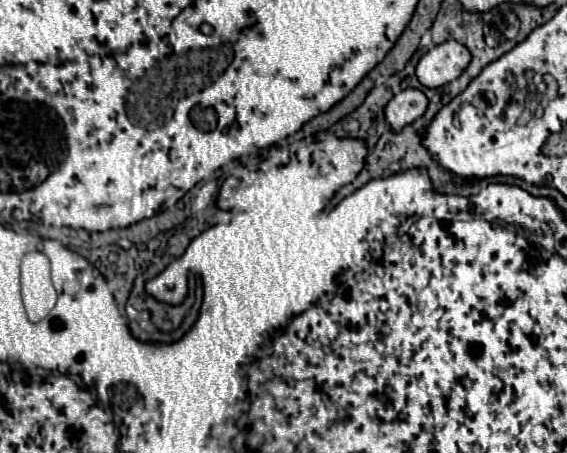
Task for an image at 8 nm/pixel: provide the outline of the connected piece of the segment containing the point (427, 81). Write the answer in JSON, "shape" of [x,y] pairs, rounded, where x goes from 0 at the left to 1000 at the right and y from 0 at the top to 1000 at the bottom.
{"shape":[[[785,91],[753,113],[735,143],[735,174],[746,192],[771,196],[806,174],[827,143],[831,121],[817,95]]]}

